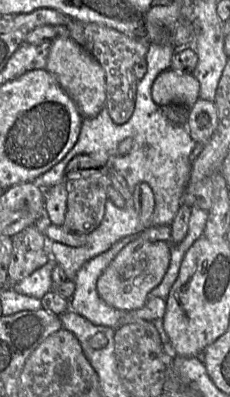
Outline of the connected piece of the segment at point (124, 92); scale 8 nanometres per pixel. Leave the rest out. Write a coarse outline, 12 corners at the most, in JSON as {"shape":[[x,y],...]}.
{"shape":[[69,20],[69,37],[105,71],[104,109],[133,113],[133,65],[150,43],[97,23]]}

